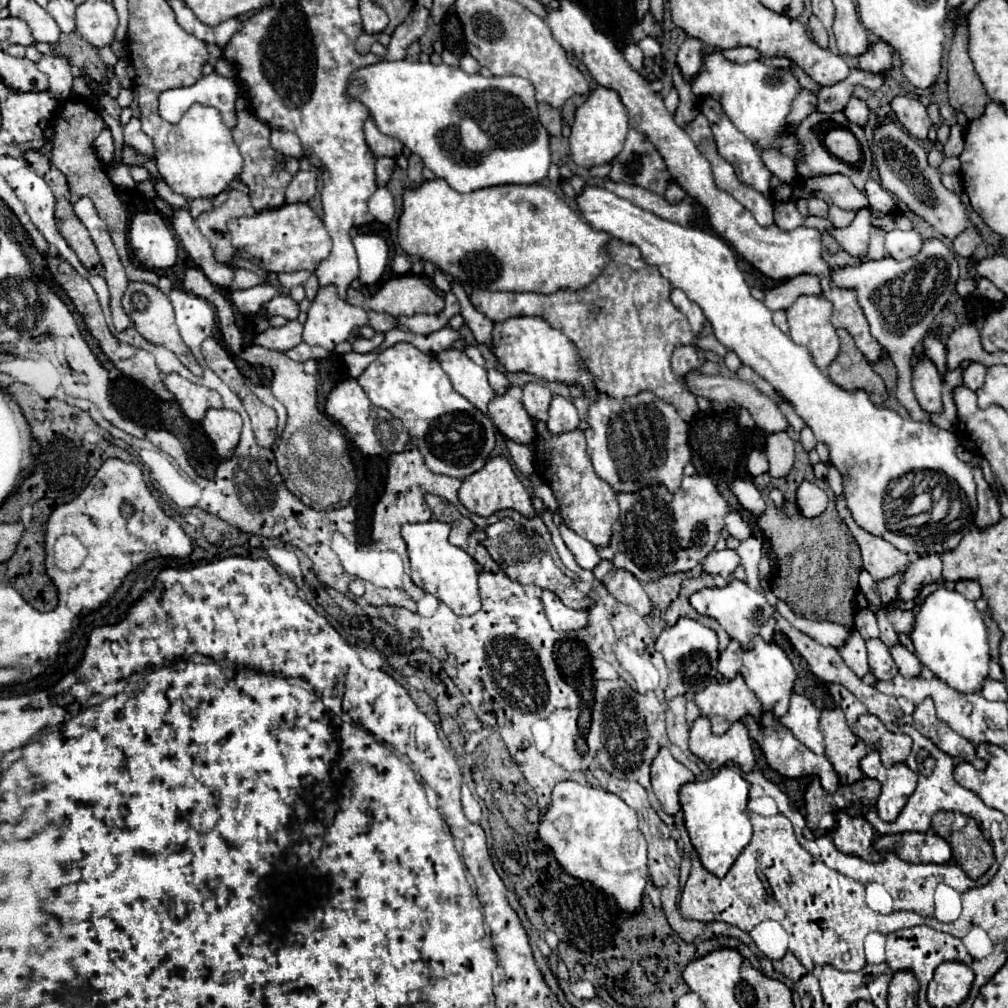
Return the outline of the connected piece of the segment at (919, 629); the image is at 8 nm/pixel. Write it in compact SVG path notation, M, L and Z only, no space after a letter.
M952 588L936 590L922 602L920 610L916 612L910 638L914 642L918 660L930 668L936 678L944 680L948 686L964 694L982 690L982 684L988 678L990 670L990 646L984 616L972 600L966 600Z

